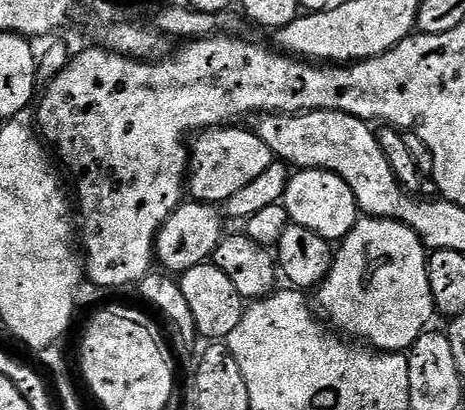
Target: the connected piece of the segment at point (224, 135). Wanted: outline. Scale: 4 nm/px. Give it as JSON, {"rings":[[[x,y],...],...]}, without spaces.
{"rings":[[[219,127],[199,132],[192,141],[192,152],[188,157],[188,193],[193,200],[203,203],[224,203],[236,195],[243,187],[248,187],[252,179],[259,177],[261,173],[275,161],[274,152],[264,143],[264,139],[258,137],[257,132],[246,129],[234,129],[238,127]]]}

